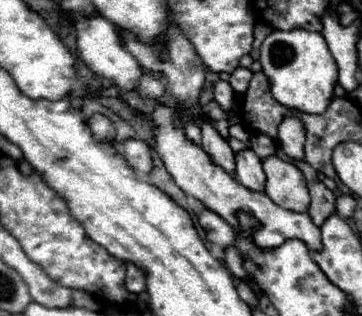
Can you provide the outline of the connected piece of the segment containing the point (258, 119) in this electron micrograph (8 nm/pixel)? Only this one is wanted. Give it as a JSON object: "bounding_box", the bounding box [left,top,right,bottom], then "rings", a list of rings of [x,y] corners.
{"bounding_box":[243,71,287,137],"rings":[[[263,71],[253,73],[249,89],[245,93],[245,103],[243,103],[245,121],[255,131],[273,137],[273,131],[277,133],[279,119],[285,115],[287,115],[287,107],[273,99],[273,95],[269,91],[267,77],[263,75]]]}

